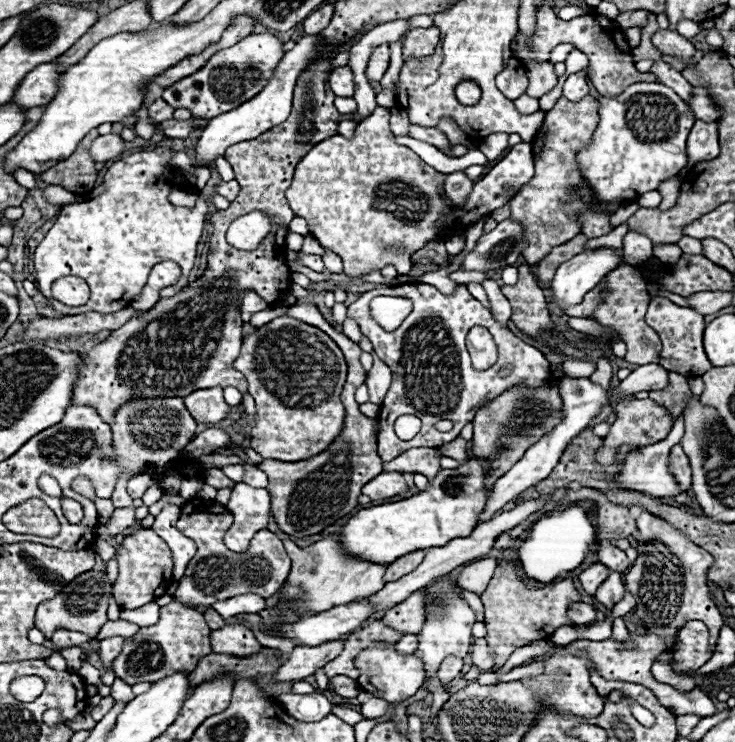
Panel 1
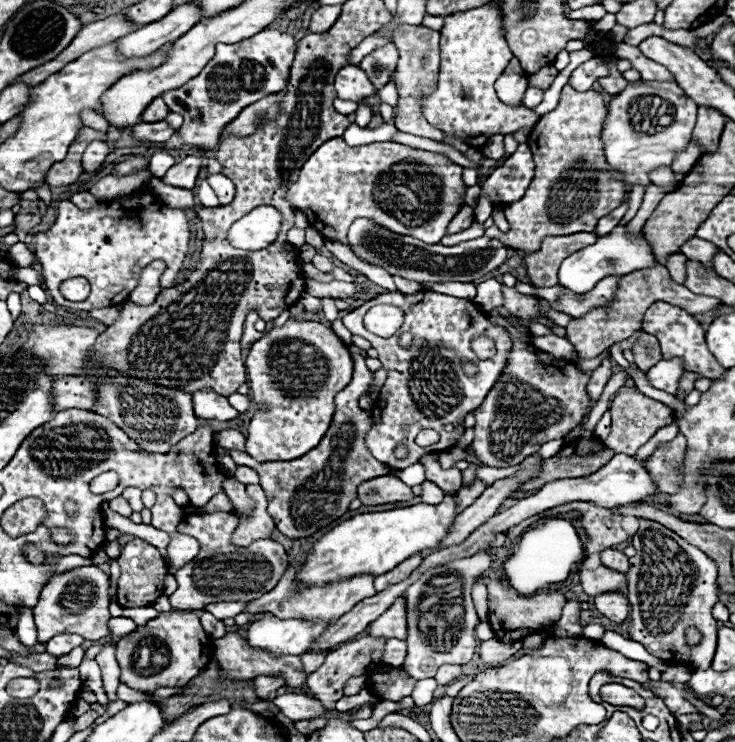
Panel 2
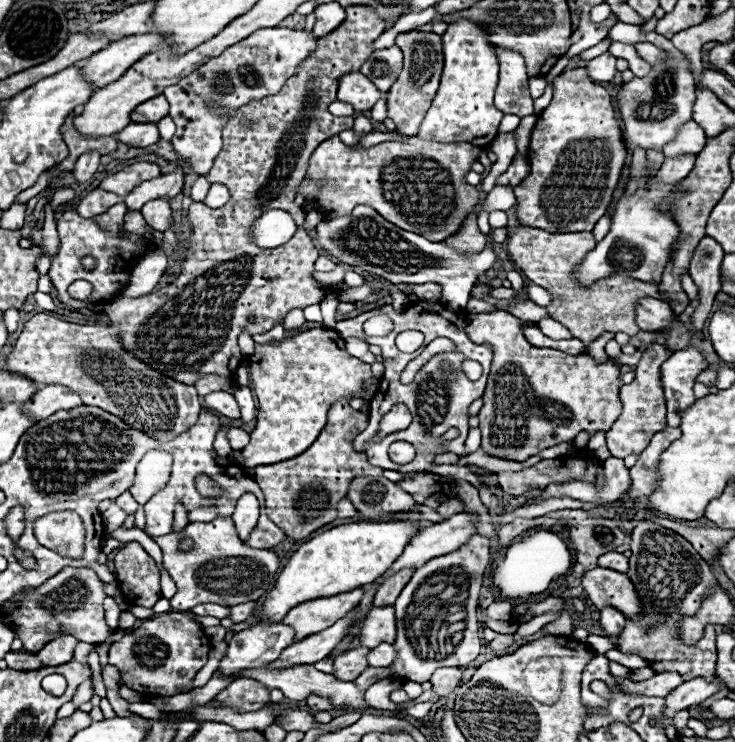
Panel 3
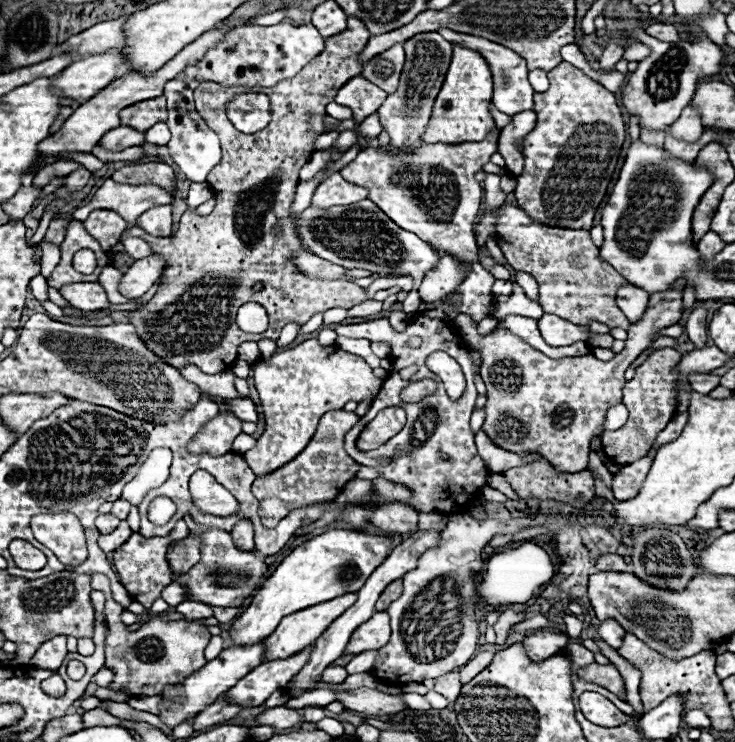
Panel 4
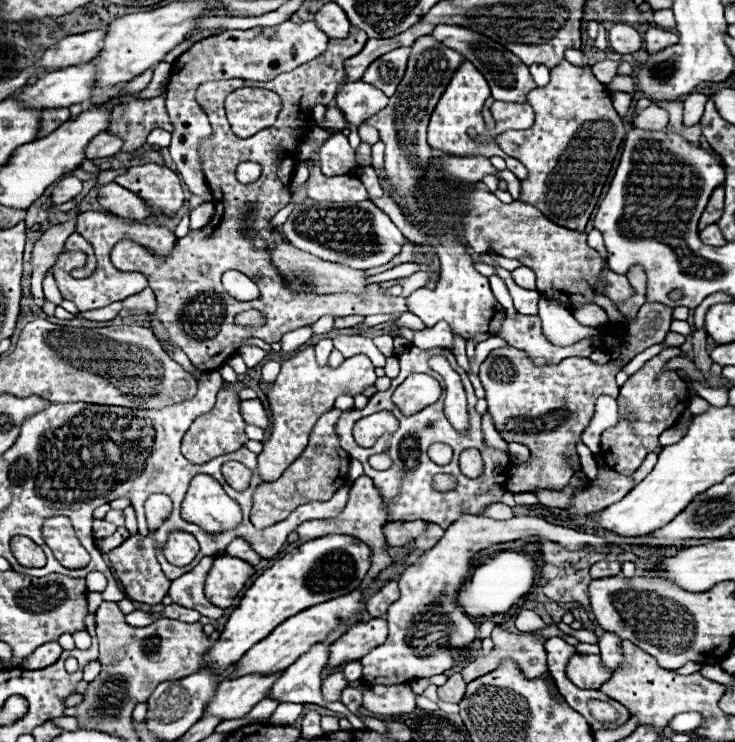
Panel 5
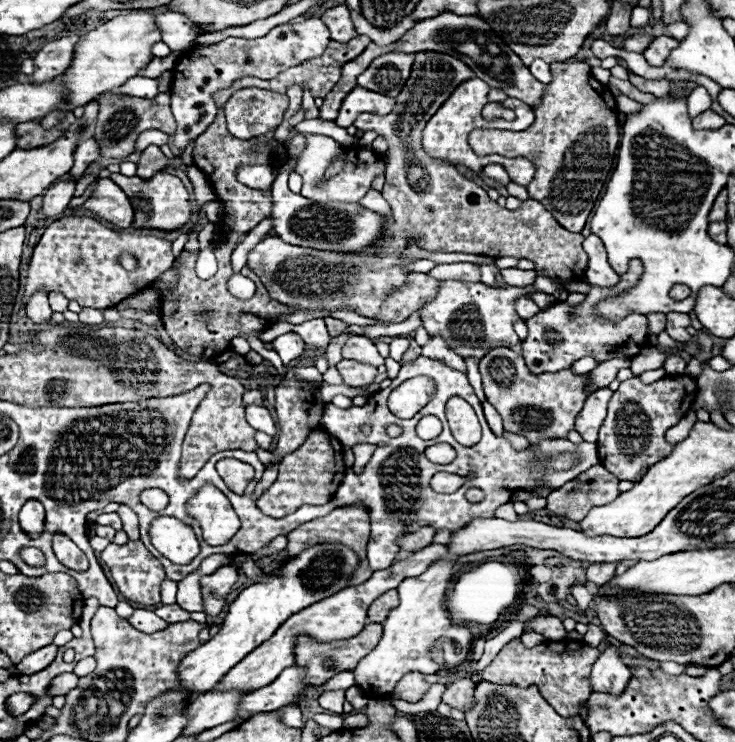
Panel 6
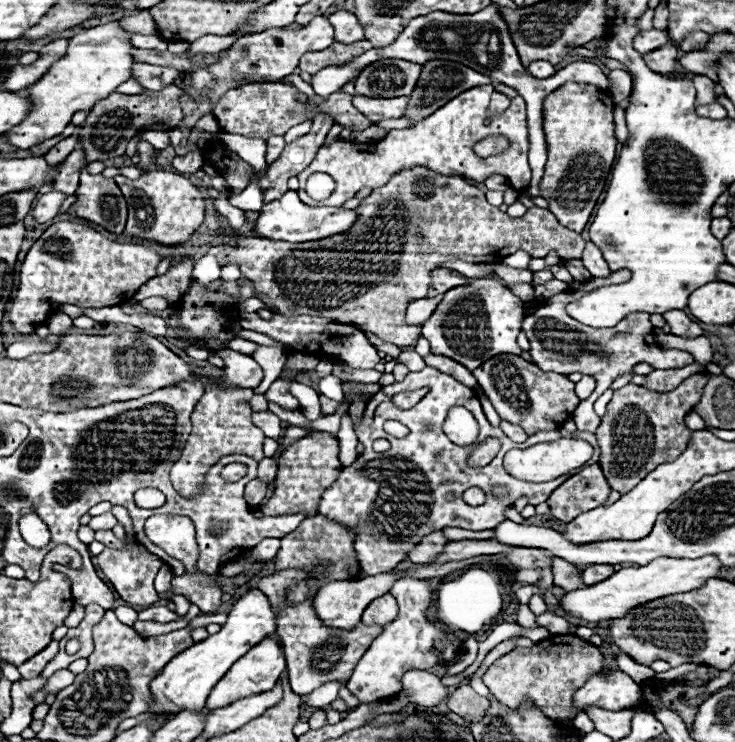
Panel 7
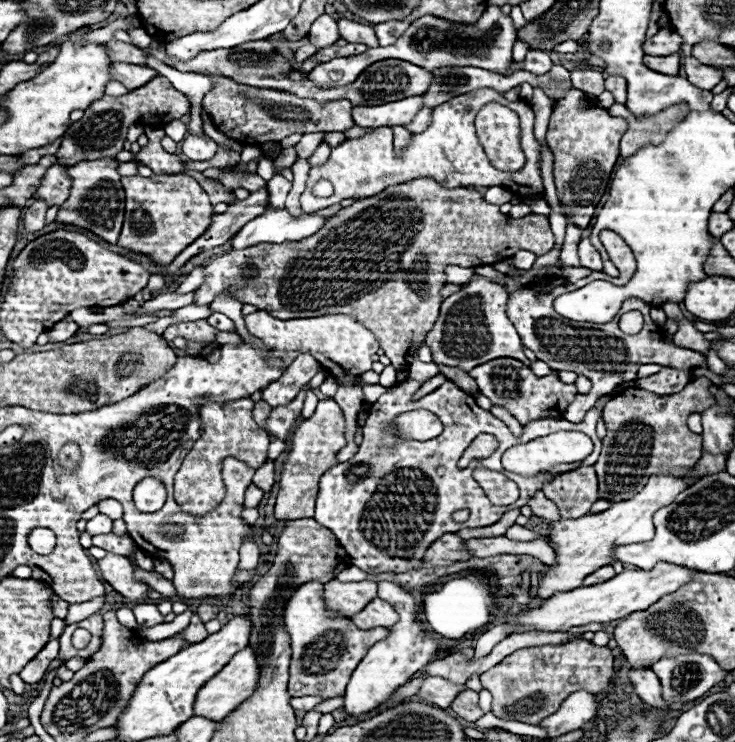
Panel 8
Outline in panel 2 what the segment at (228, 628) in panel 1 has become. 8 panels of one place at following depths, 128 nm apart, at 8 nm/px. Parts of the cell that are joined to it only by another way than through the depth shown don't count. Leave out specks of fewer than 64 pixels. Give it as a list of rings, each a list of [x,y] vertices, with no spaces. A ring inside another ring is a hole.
[[[228,632],[224,638],[214,640],[214,646],[216,646],[214,656],[220,662],[220,668],[226,680],[248,680],[256,676],[282,676],[288,688],[302,688],[306,684],[308,674],[302,672],[302,660],[298,656],[280,656],[280,658],[268,656],[268,652],[248,648],[244,644],[244,638],[236,632]]]

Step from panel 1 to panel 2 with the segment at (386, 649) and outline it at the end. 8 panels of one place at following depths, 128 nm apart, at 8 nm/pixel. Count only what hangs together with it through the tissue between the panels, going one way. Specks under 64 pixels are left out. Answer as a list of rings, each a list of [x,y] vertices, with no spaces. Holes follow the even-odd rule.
[[[378,666],[378,670],[370,676],[370,690],[382,700],[400,702],[404,696],[412,694],[416,680],[412,680],[402,668]]]

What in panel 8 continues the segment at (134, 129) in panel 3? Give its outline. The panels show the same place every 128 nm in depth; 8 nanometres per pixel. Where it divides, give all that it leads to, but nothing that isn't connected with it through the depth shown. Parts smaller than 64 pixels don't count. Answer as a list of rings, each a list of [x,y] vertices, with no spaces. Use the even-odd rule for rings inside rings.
[[[54,164],[44,174],[34,198],[44,200],[50,206],[60,206],[68,198],[68,190],[70,190],[70,178],[66,176],[66,166]]]

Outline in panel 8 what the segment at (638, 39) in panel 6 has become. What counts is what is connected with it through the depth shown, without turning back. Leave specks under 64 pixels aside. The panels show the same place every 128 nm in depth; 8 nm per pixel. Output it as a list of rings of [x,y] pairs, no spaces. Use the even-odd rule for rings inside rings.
[[[662,28],[656,32],[656,36],[644,42],[644,52],[650,56],[668,56],[672,52],[680,52],[682,44],[682,36],[678,36],[670,28]]]

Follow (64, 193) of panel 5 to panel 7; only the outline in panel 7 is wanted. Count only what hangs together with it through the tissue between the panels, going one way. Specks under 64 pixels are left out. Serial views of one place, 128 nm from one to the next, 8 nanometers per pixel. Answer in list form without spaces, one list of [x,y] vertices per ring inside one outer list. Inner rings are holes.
[[[48,192],[48,194],[42,194],[32,210],[32,216],[36,220],[36,224],[44,224],[48,220],[52,220],[56,214],[58,214],[58,208],[60,204],[64,202],[64,194],[60,192]]]

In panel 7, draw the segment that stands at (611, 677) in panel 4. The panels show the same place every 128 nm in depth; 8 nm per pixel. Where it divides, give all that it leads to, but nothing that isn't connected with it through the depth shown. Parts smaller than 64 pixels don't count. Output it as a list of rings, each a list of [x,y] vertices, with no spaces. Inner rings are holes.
[[[574,634],[550,636],[534,644],[532,648],[514,648],[512,652],[498,658],[488,672],[482,676],[490,692],[504,704],[508,710],[518,710],[524,700],[530,700],[540,708],[550,720],[572,720],[572,692],[596,674],[602,672],[604,656],[602,652],[586,640],[580,640]]]

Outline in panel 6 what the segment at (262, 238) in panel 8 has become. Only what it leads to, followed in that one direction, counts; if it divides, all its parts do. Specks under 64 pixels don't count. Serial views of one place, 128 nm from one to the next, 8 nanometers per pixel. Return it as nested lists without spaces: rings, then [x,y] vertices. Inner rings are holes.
[[[286,166],[280,168],[272,184],[272,232],[278,234],[280,240],[294,244],[294,246],[308,246],[308,248],[326,248],[326,250],[360,250],[368,248],[382,236],[382,220],[376,212],[360,206],[360,204],[316,204],[308,198],[294,194],[288,190],[288,170]]]

